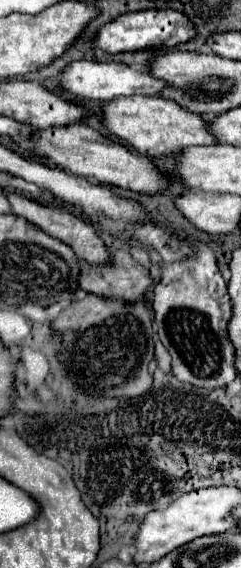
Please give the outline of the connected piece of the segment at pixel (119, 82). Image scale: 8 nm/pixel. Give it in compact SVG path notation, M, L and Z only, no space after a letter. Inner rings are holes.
M75 61L63 71L61 85L63 85L63 89L67 89L69 93L73 93L81 99L113 101L117 97L127 97L127 95L159 95L167 87L167 81L153 77L149 71L135 71L133 67L129 67L125 63Z

